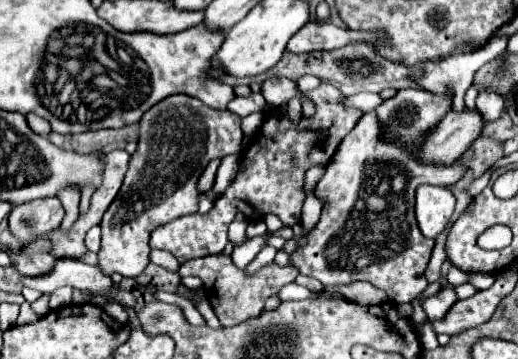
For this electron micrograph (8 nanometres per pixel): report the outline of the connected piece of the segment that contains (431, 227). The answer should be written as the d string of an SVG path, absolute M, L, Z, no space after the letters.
M424 184L416 192L416 218L426 238L436 238L454 214L456 198L448 188Z

